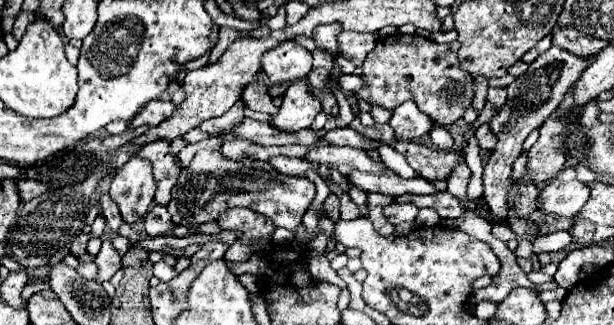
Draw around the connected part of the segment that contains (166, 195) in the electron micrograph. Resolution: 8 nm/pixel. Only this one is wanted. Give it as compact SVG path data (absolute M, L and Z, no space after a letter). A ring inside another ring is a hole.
M161 138L155 142L145 144L139 150L139 158L149 160L151 170L153 170L153 178L157 184L157 192L155 192L155 200L157 204L167 206L169 198L171 198L171 188L175 186L179 174L181 174L181 162L177 154L171 154L169 150L169 140Z

